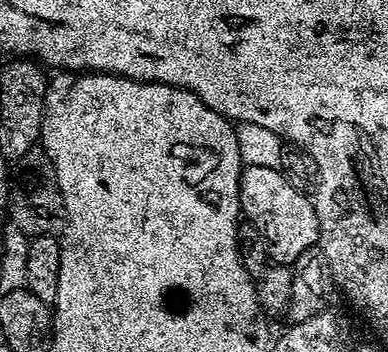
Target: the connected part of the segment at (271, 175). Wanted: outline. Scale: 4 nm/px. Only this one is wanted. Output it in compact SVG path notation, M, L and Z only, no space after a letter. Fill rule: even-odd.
M245 166L238 194L245 220L247 217L266 240L266 253L273 264L293 266L302 258L304 251L318 245L318 220L313 200L307 194L296 191L281 168Z

